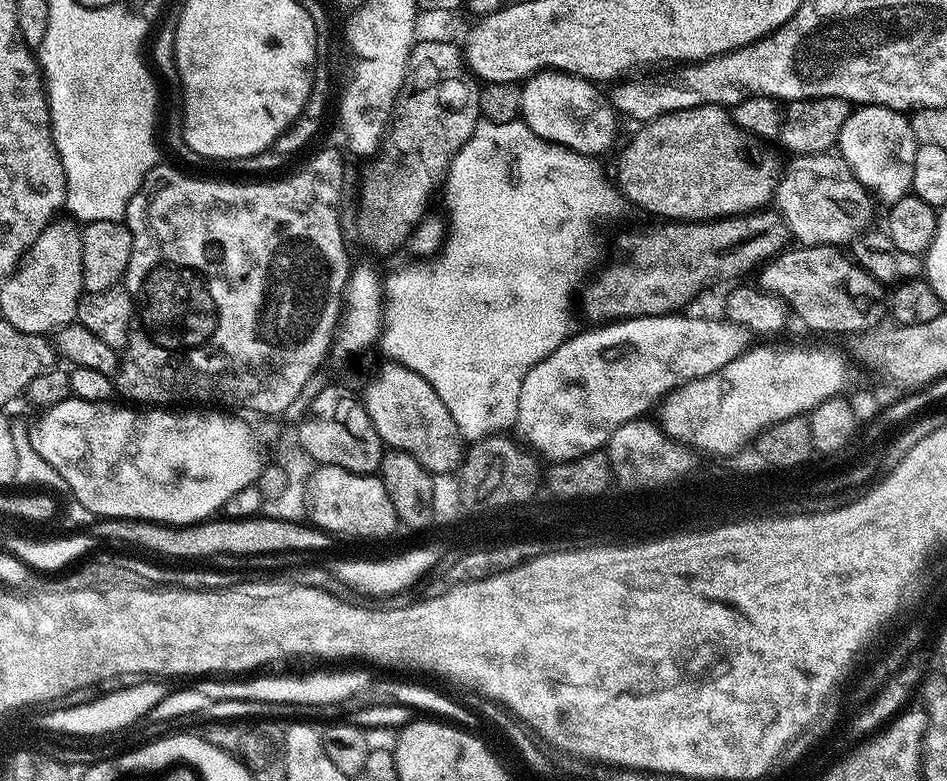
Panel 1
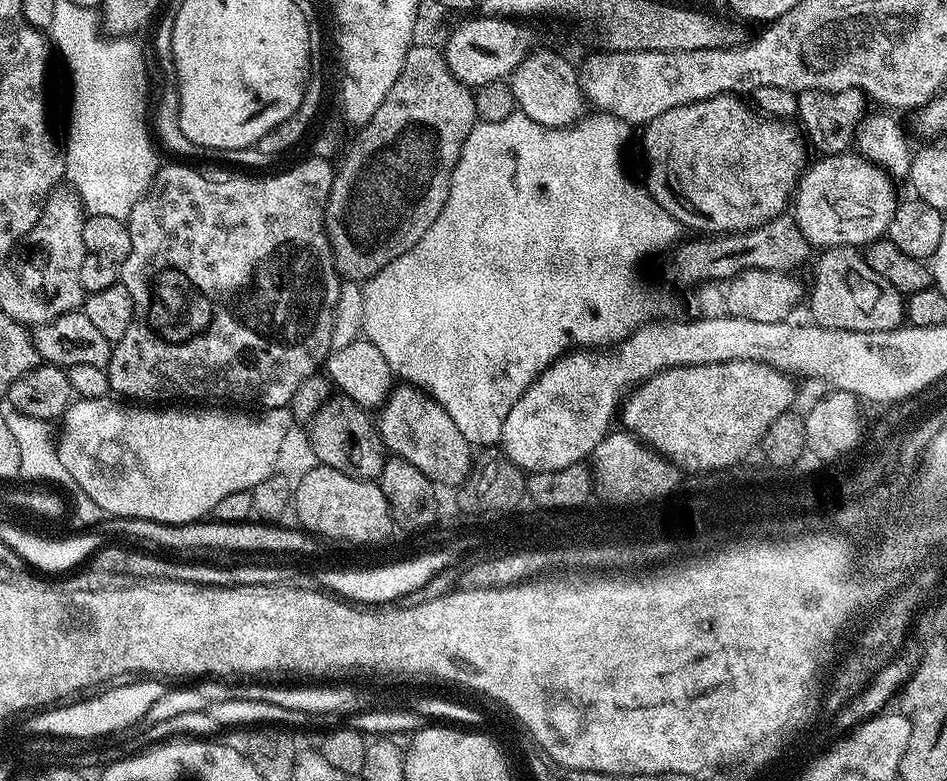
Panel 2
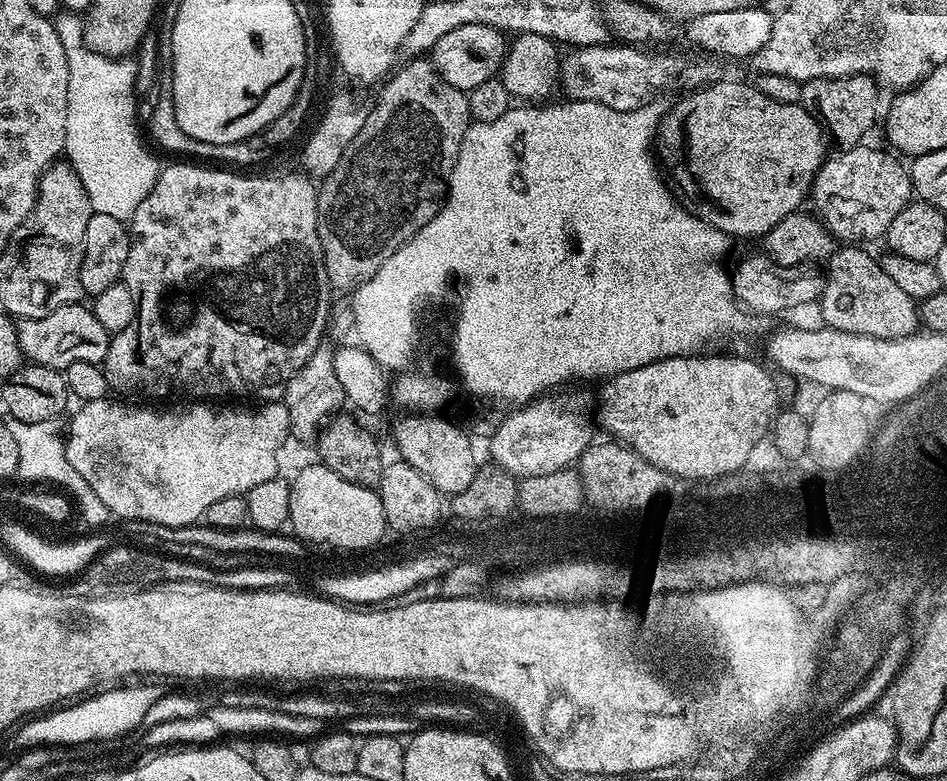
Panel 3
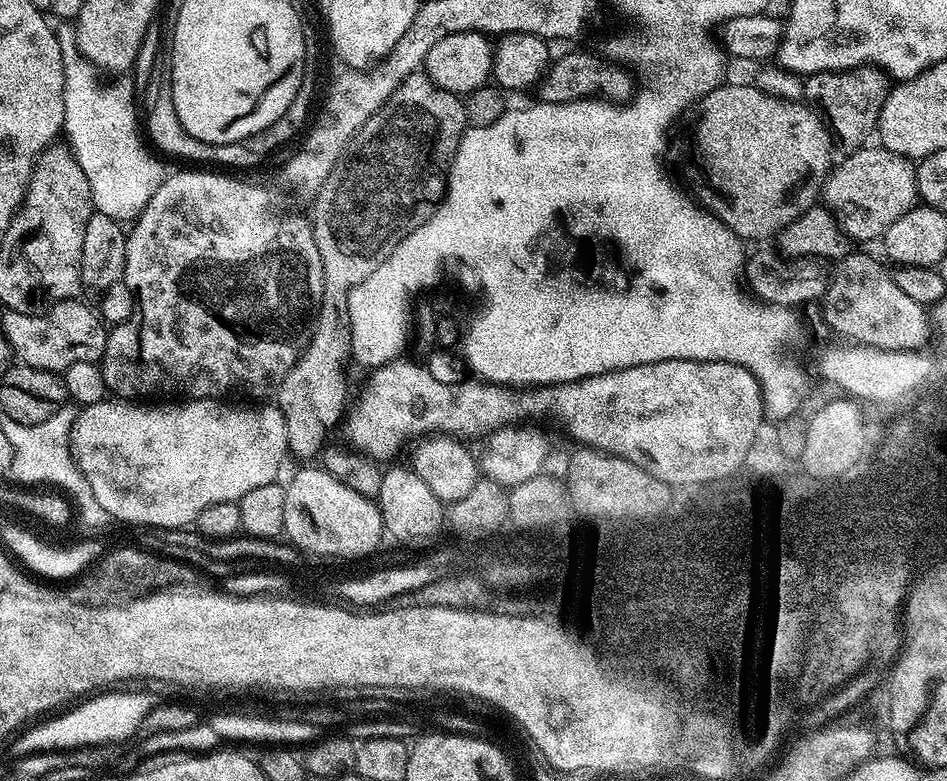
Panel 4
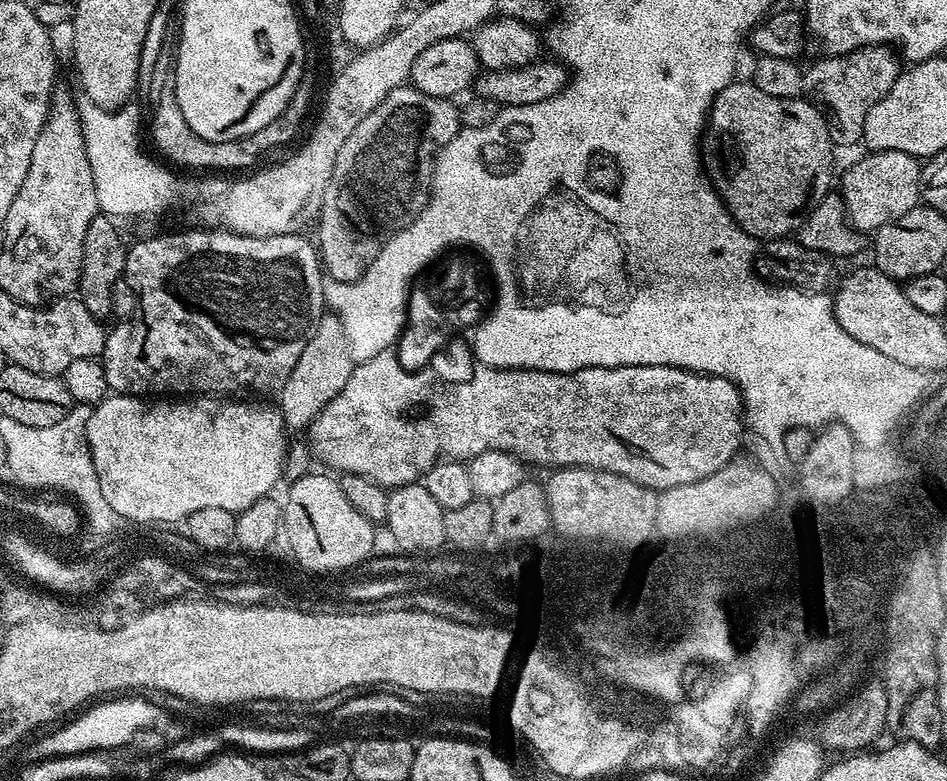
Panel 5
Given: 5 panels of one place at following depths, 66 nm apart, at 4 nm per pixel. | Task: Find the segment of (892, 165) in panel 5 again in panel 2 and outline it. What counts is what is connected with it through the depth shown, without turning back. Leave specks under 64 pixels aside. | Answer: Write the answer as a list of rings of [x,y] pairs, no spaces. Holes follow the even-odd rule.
[[[851,151],[816,159],[805,167],[790,201],[791,215],[809,245],[816,247],[817,244],[820,250],[850,248],[867,246],[881,239],[887,233],[898,203],[893,177]]]

